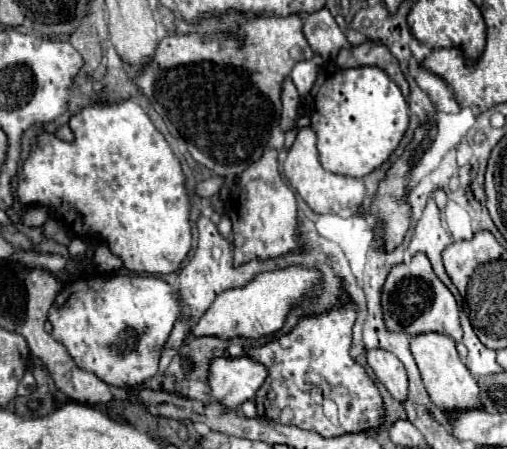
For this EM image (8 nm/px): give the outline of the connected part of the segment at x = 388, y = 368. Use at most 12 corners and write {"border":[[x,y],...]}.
{"border":[[382,348],[368,350],[368,366],[396,400],[408,378],[402,362]]}

